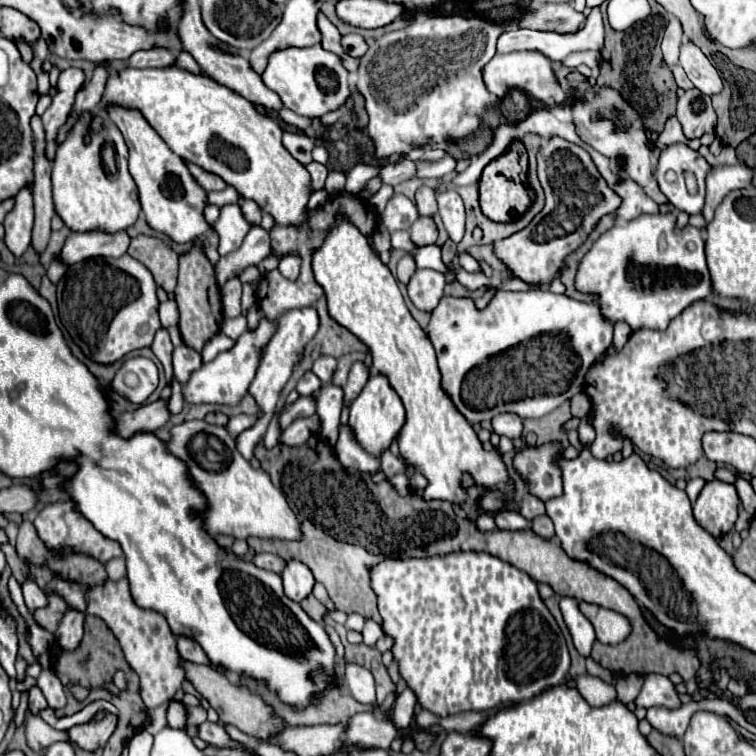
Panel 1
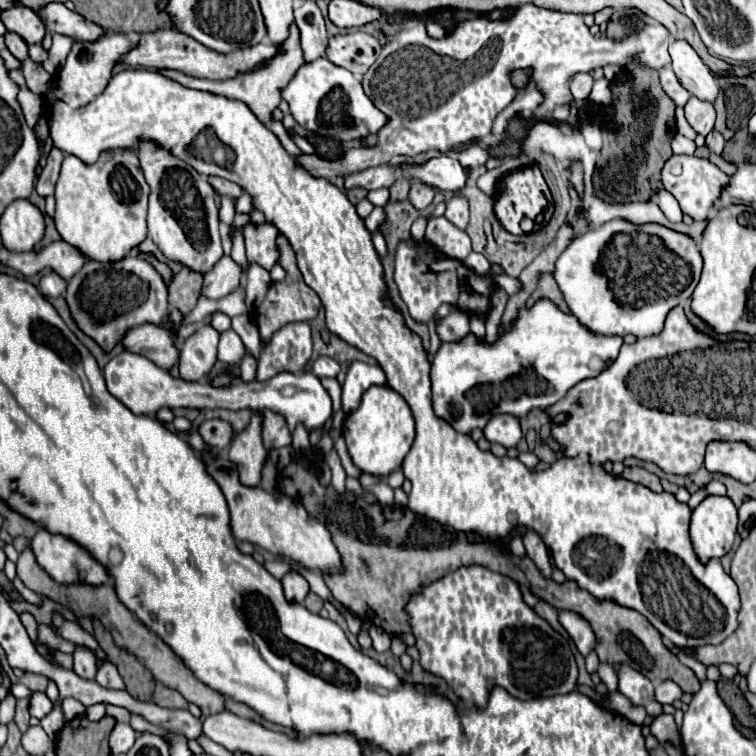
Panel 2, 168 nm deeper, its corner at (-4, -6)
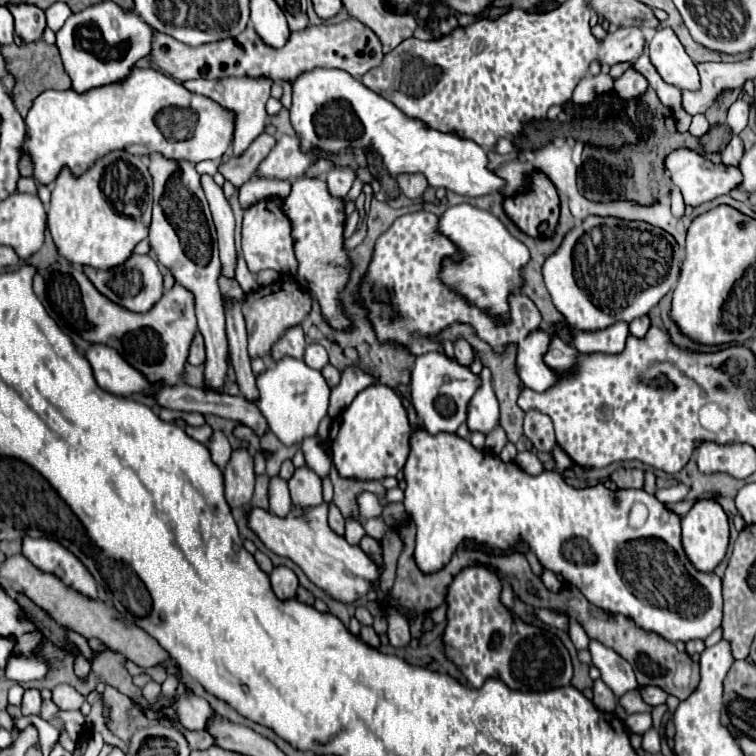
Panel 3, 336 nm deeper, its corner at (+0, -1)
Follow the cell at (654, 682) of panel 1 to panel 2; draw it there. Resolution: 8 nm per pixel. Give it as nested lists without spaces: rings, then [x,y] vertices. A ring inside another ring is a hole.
[[[630,666],[616,668],[616,674],[620,692],[630,698],[634,706],[646,708],[648,716],[662,714],[662,704],[654,698],[654,684],[646,676],[642,676],[638,670],[632,670]]]

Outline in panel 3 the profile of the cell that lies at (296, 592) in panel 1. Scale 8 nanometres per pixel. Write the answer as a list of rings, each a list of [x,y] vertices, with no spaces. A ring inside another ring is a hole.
[[[274,567],[274,571],[270,573],[270,583],[272,583],[272,591],[276,593],[278,599],[294,599],[296,597],[298,577],[288,567]]]

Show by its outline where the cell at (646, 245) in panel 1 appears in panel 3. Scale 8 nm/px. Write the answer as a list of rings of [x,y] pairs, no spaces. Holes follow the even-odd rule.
[[[588,217],[588,219],[582,221],[582,225],[574,227],[572,233],[568,233],[568,237],[564,237],[560,249],[558,249],[552,257],[548,257],[548,261],[544,263],[542,273],[544,273],[544,281],[546,281],[548,293],[550,293],[550,297],[552,297],[552,303],[554,303],[554,307],[564,315],[566,323],[568,323],[572,329],[576,329],[576,331],[598,331],[598,329],[606,329],[606,327],[610,327],[610,325],[614,325],[614,323],[618,323],[618,321],[632,321],[632,319],[636,319],[636,317],[642,317],[642,315],[646,315],[652,307],[656,307],[658,301],[660,301],[668,291],[672,291],[672,289],[676,287],[678,275],[680,275],[680,263],[682,263],[682,259],[684,259],[684,249],[678,247],[676,241],[674,241],[674,237],[672,237],[670,233],[662,231],[662,229],[656,229],[656,227],[652,227],[652,225],[648,225],[648,223],[642,223],[642,221],[618,221],[618,219],[612,219],[612,217]]]

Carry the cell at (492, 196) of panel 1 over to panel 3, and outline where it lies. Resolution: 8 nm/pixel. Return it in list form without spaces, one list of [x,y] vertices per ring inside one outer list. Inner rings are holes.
[[[534,173],[532,193],[508,197],[504,211],[526,235],[538,239],[552,237],[560,217],[560,199],[554,183],[544,173]]]

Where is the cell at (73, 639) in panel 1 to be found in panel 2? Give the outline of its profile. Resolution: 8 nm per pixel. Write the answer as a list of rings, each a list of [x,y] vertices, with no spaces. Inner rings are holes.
[[[76,646],[72,656],[74,656],[74,672],[80,678],[92,680],[96,676],[96,656],[94,656],[94,652],[86,646]]]

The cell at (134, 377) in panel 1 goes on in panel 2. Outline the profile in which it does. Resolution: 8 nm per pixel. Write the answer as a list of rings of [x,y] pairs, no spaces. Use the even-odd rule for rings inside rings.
[[[122,352],[120,356],[112,358],[106,368],[106,386],[112,396],[116,396],[124,406],[128,406],[134,414],[148,414],[154,416],[162,406],[168,408],[228,408],[228,410],[272,410],[286,418],[290,430],[298,422],[302,422],[308,430],[324,426],[332,416],[332,400],[330,394],[322,388],[320,380],[310,372],[288,374],[282,372],[268,382],[240,382],[236,386],[226,388],[212,388],[208,382],[184,382],[180,378],[172,378],[164,368],[156,366],[152,360],[134,354]]]

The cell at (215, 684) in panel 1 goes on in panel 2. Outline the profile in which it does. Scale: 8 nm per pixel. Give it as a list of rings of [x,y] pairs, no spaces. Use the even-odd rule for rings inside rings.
[[[30,546],[20,552],[20,558],[18,558],[16,568],[18,568],[18,578],[20,578],[30,590],[34,590],[36,594],[44,594],[44,596],[48,596],[48,598],[52,598],[52,600],[56,600],[56,602],[60,602],[60,604],[68,604],[68,606],[74,610],[76,616],[100,618],[102,624],[112,632],[114,642],[116,642],[118,646],[122,646],[122,648],[126,648],[128,652],[132,652],[134,656],[138,656],[138,658],[144,662],[144,666],[154,674],[154,678],[156,678],[158,682],[162,682],[162,684],[168,686],[168,688],[178,690],[188,702],[194,702],[196,706],[200,706],[200,710],[202,710],[204,716],[220,714],[220,712],[226,710],[226,706],[224,706],[224,696],[222,696],[220,692],[212,690],[210,686],[206,686],[204,682],[200,682],[200,680],[194,676],[194,672],[176,656],[176,652],[174,652],[158,634],[154,634],[152,630],[148,630],[148,628],[118,600],[114,586],[110,586],[110,584],[100,584],[100,586],[88,586],[88,584],[70,584],[70,586],[68,586],[68,584],[58,584],[58,582],[54,582],[54,580],[44,572],[44,568],[36,562],[34,552],[32,552]]]

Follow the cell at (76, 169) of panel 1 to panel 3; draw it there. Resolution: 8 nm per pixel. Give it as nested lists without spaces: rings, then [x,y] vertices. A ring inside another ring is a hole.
[[[112,151],[98,159],[84,175],[72,177],[62,169],[54,181],[48,209],[48,229],[58,255],[74,265],[114,269],[148,237],[152,215],[152,177],[142,161],[128,151]]]

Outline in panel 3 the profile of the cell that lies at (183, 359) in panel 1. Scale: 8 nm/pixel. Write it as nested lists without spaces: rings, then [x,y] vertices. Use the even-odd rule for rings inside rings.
[[[196,333],[194,341],[192,341],[192,347],[190,347],[190,355],[188,355],[188,363],[192,365],[202,365],[204,363],[204,339],[200,337],[200,333]]]

